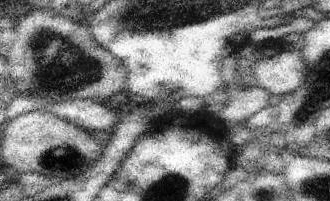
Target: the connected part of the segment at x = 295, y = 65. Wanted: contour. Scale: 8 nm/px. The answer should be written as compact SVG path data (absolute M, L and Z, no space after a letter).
M296 46L293 50L282 50L272 57L257 57L252 68L254 84L268 90L271 95L283 96L298 89L306 77L306 62Z

